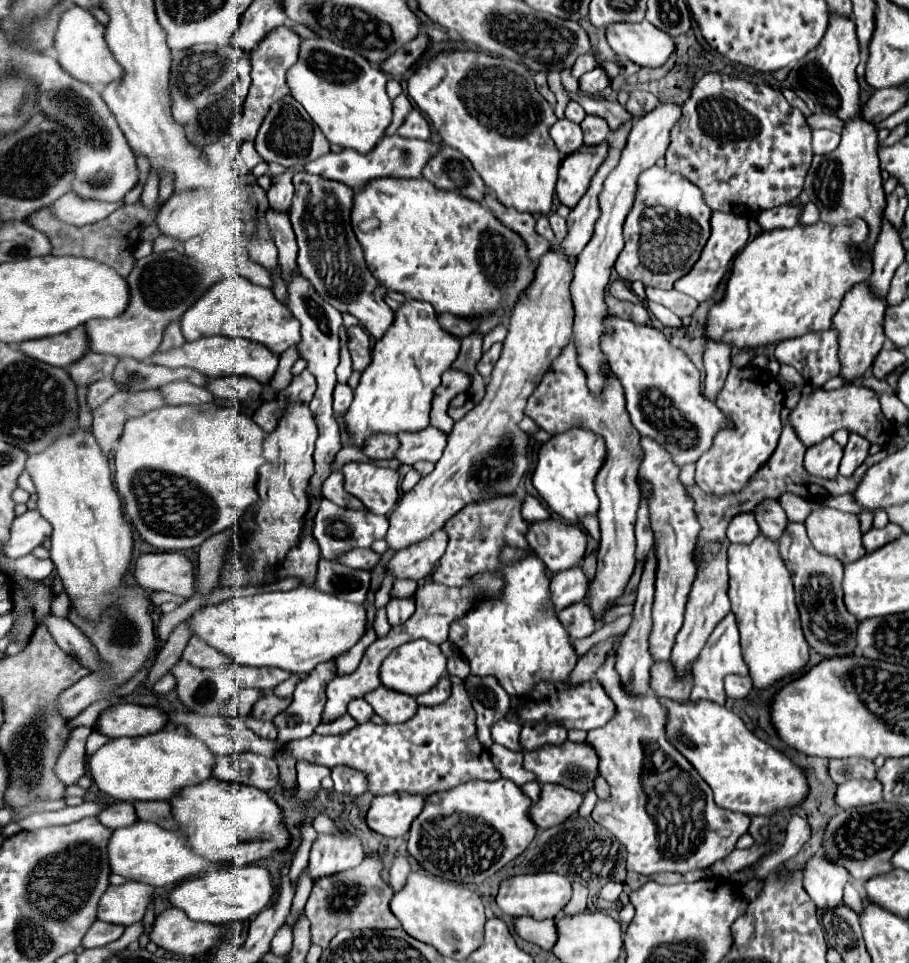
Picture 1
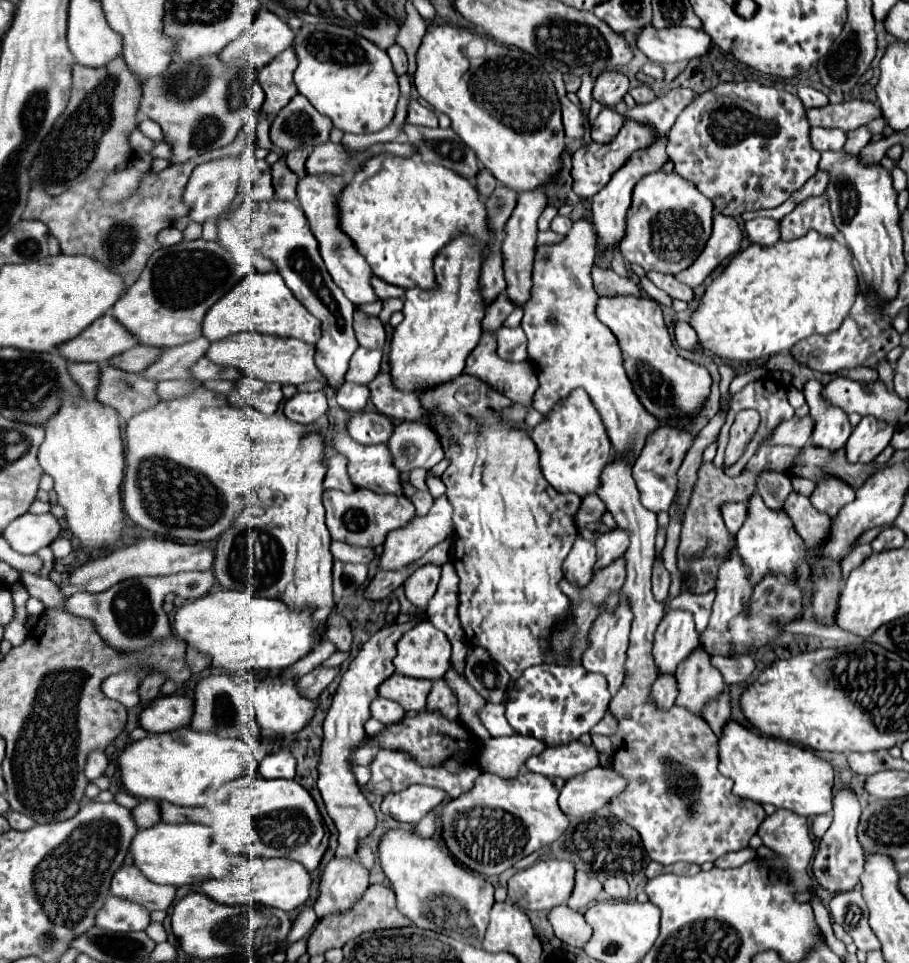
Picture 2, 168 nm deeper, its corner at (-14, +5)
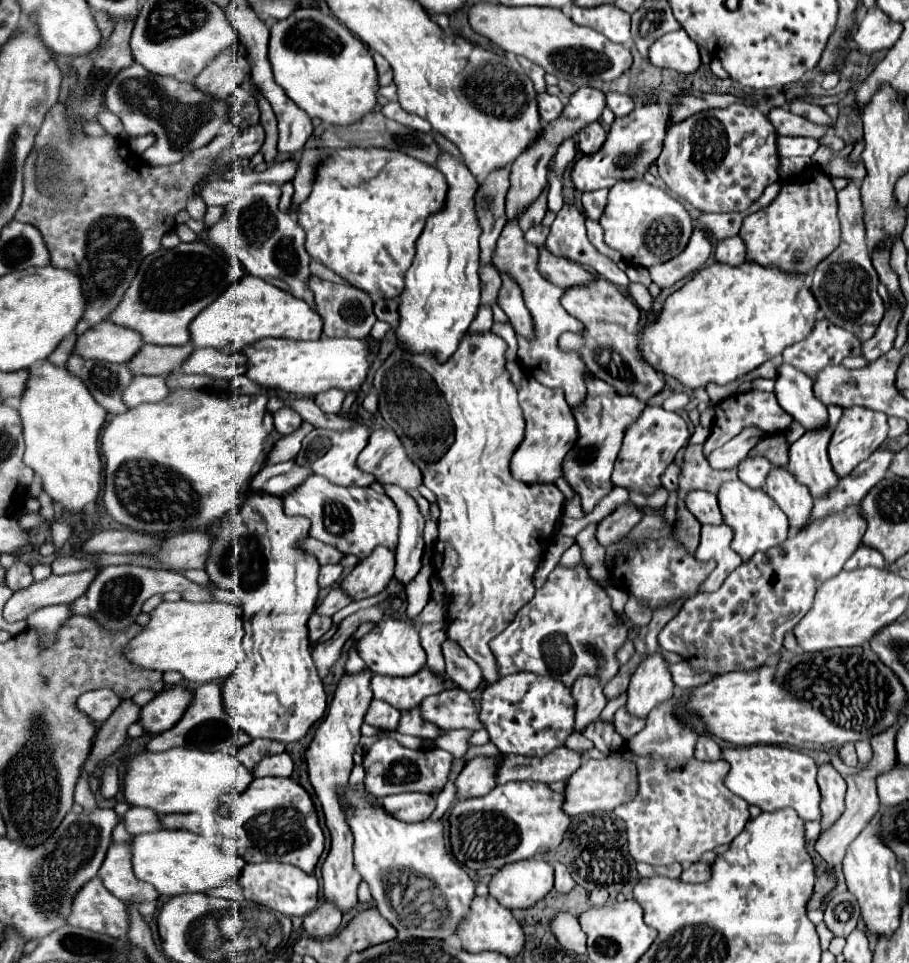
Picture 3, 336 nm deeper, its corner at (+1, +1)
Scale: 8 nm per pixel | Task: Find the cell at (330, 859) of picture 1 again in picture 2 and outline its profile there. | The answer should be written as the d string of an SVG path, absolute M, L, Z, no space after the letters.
M334 857L320 875L318 899L314 903L316 915L324 917L350 909L368 885L368 869L360 861L352 863L352 859Z

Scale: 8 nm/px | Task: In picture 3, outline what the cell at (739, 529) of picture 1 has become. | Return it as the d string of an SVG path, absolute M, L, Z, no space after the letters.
M689 491L685 495L685 507L697 517L699 523L713 523L719 525L723 521L723 515L717 505L717 497L707 491Z

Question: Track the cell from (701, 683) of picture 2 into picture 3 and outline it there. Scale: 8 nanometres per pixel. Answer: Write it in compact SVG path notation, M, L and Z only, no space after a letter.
M669 699L665 703L661 703L661 707L653 709L649 715L647 715L647 723L645 723L645 729L639 731L635 737L631 737L629 741L625 741L625 747L633 753L633 755L649 755L651 759L661 759L665 761L667 769L669 771L679 771L681 767L685 767L685 763L689 759L693 759L693 751L695 751L695 743L697 743L697 735L681 725L677 721L677 717L673 715L673 709L675 709L675 701Z

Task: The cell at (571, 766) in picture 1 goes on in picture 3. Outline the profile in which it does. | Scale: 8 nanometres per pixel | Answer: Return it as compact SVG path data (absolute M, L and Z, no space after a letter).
M557 747L549 755L543 757L521 757L521 755L505 755L497 765L497 783L509 781L567 781L581 765L581 757L577 751L567 747Z

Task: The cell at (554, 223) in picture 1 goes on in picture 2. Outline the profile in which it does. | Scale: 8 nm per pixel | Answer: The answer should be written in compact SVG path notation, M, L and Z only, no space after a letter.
M554 217L554 221L552 221L552 231L556 231L556 233L560 233L560 235L566 235L568 231L570 231L570 227L572 227L572 219L570 217Z

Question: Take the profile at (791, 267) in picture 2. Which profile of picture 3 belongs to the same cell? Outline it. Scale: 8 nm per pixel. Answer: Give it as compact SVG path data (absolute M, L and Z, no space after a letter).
M749 261L739 267L713 263L697 271L695 277L691 277L681 289L673 291L665 299L657 317L639 329L639 355L655 371L677 379L687 389L699 389L711 381L725 385L781 355L785 347L805 339L817 321L817 311L817 301L805 287L805 279L799 275L765 269Z

